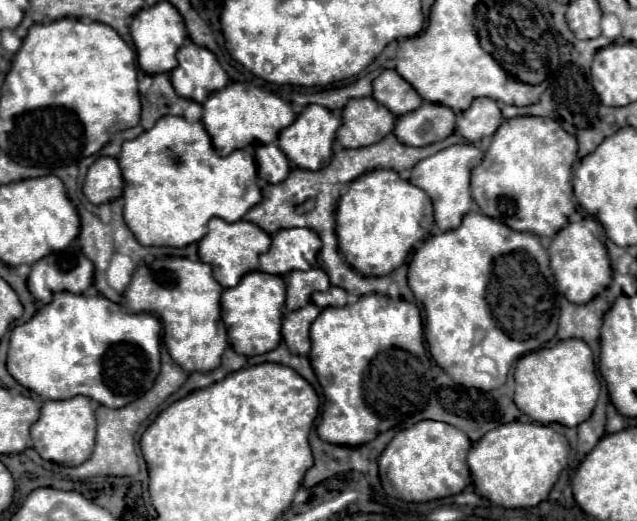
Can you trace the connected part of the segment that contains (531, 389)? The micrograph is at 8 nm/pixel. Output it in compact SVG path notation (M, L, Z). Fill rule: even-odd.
M570 339L558 341L554 347L544 347L534 353L526 353L518 359L514 369L516 391L514 403L536 423L560 423L576 427L590 419L600 393L600 381L596 375L594 355L584 341Z

